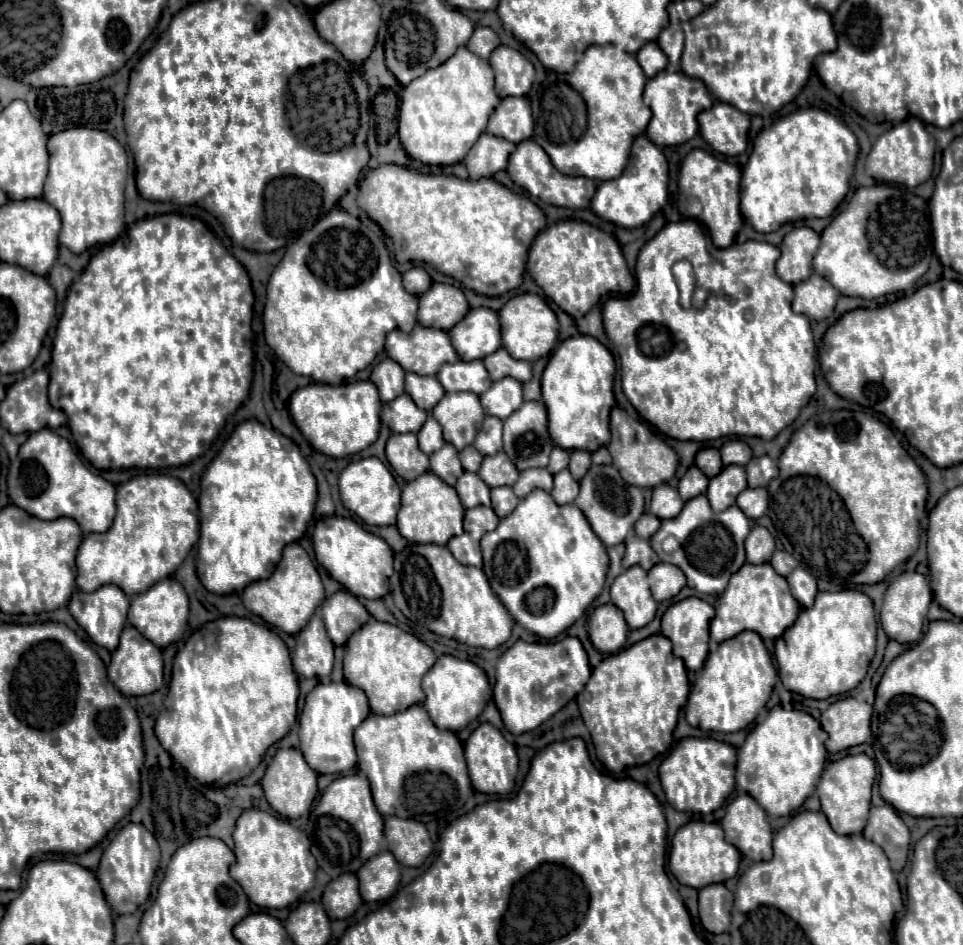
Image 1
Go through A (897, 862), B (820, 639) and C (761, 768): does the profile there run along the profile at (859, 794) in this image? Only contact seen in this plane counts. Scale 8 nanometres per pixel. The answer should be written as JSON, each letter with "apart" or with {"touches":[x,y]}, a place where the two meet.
{"A":{"touches":[867,819]},"B":"apart","C":{"touches":[820,777]}}

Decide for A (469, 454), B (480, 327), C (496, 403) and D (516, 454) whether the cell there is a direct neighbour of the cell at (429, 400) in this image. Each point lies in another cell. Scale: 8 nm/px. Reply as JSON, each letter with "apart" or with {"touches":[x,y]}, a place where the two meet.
{"A":"apart","B":"apart","C":"apart","D":"apart"}

